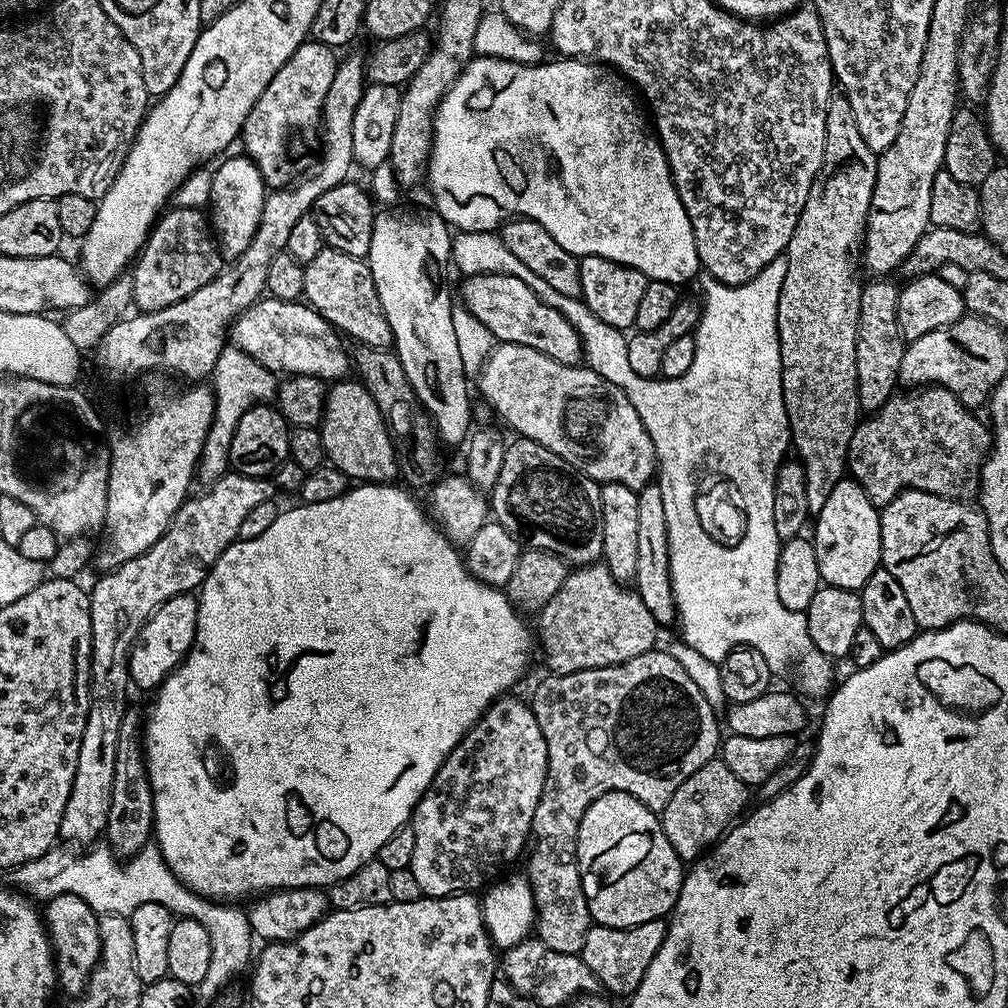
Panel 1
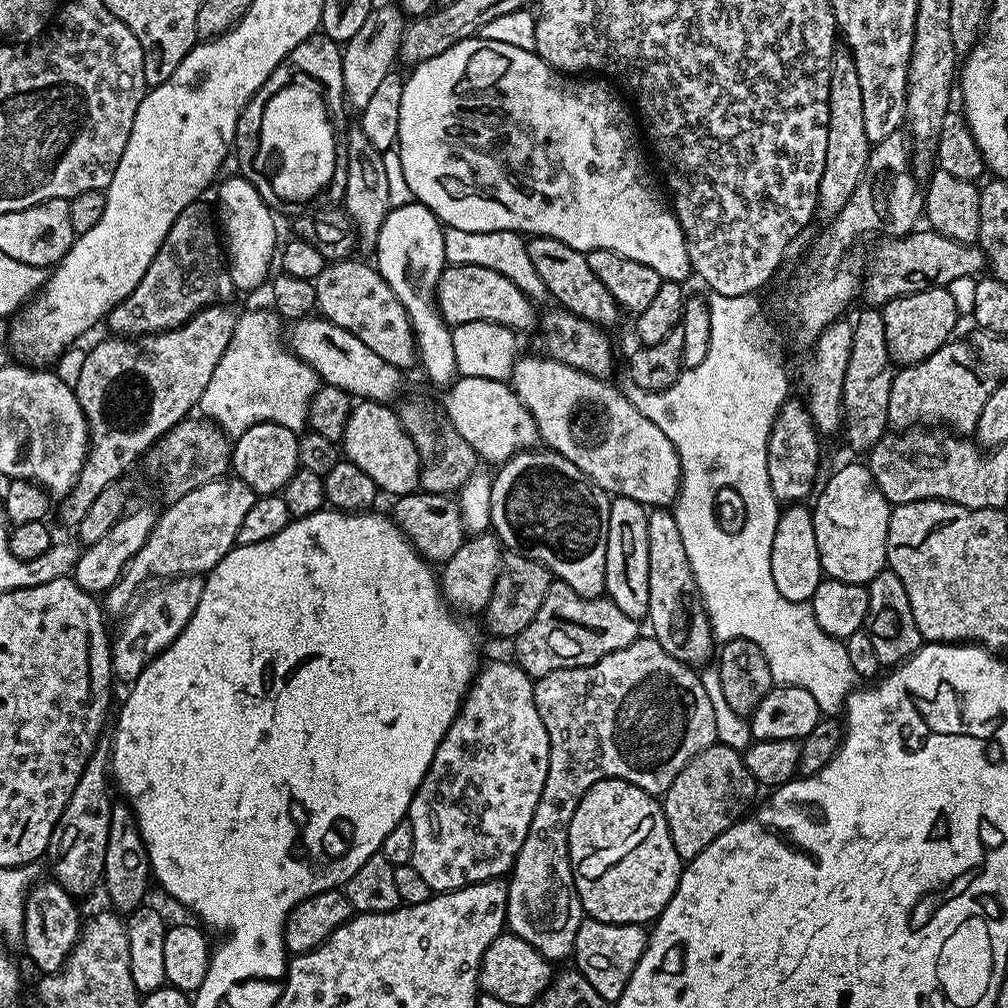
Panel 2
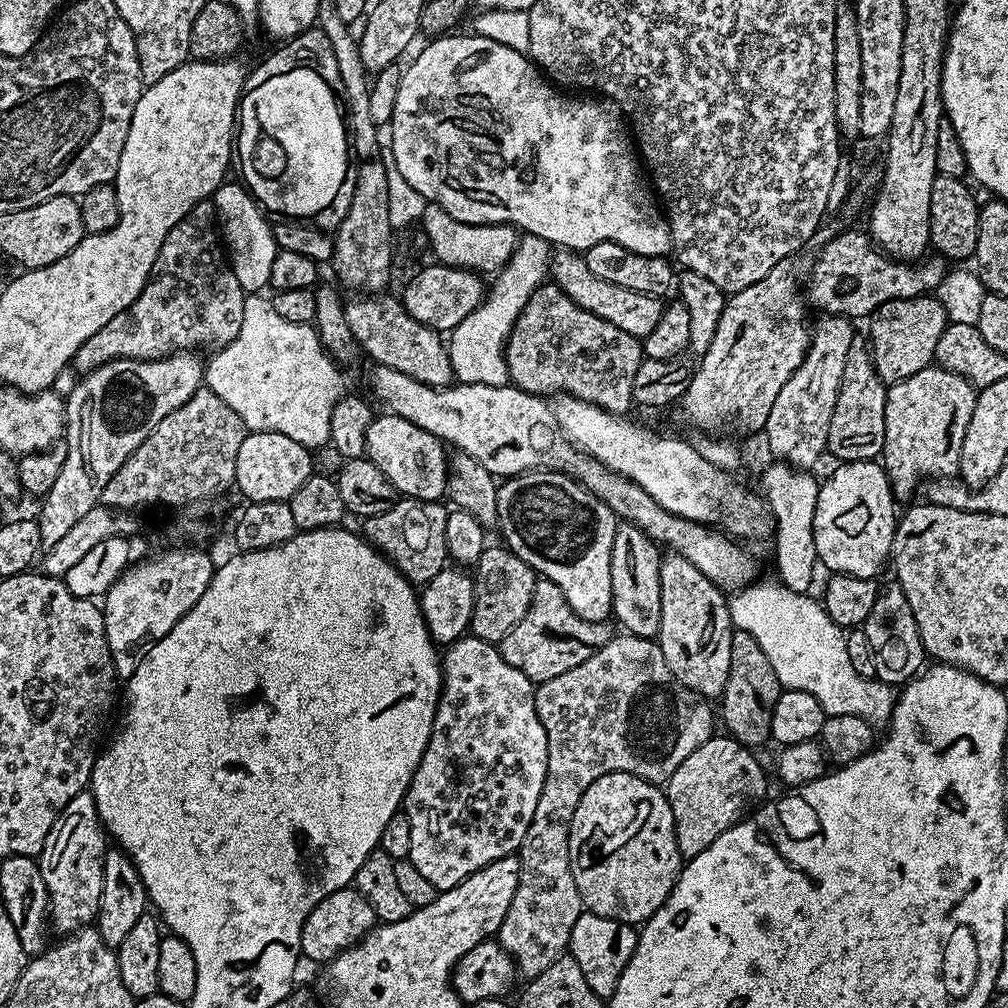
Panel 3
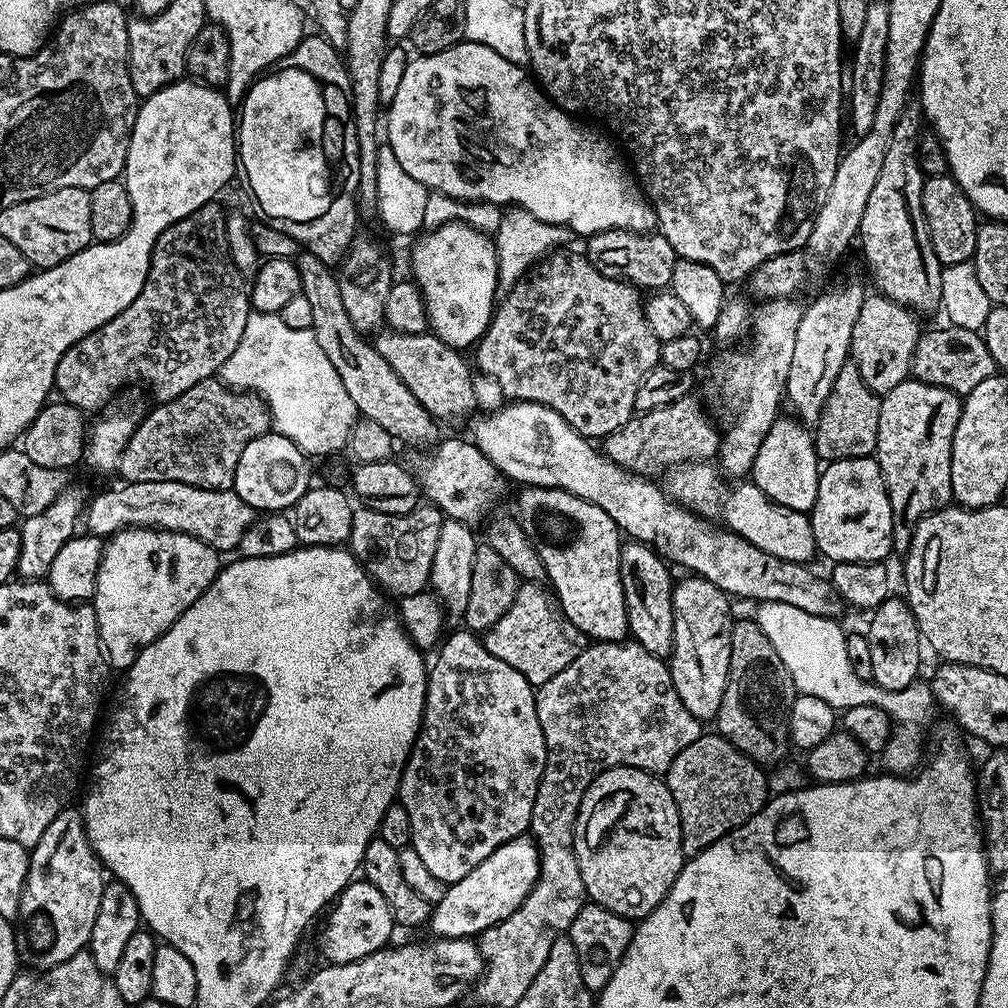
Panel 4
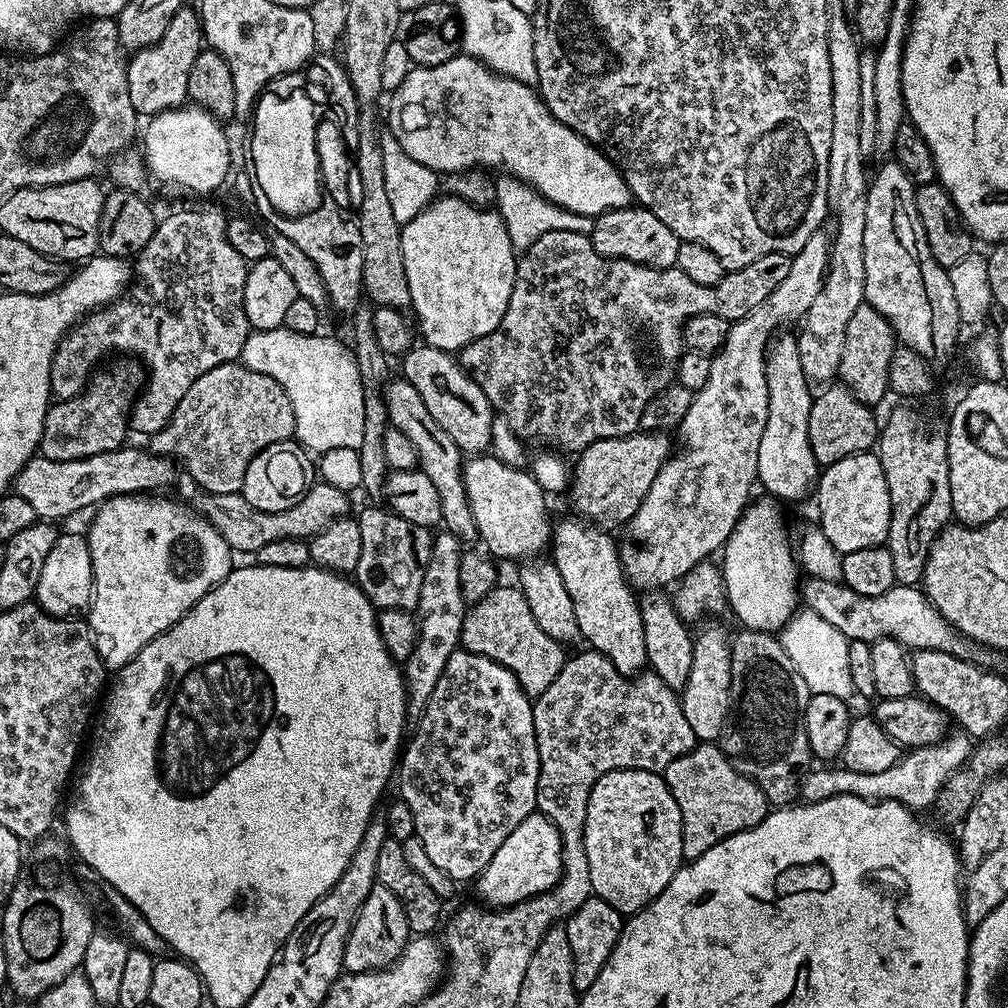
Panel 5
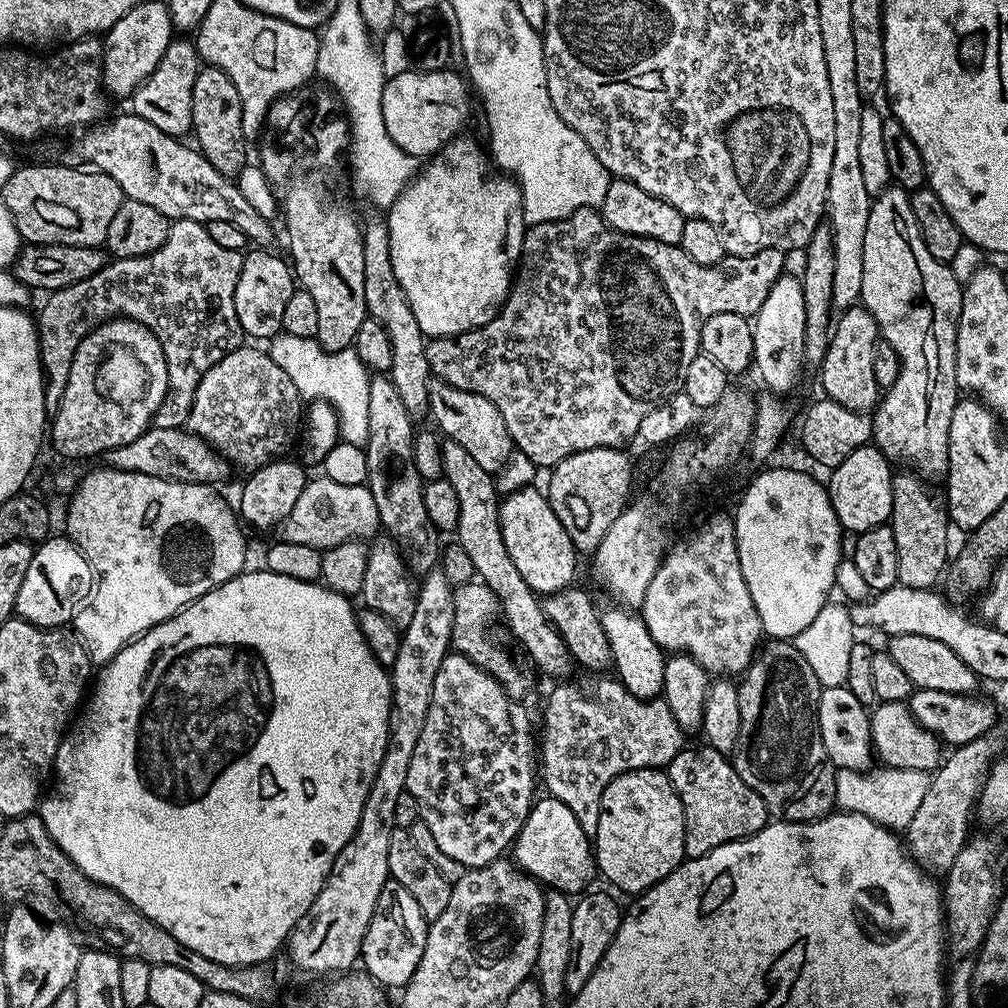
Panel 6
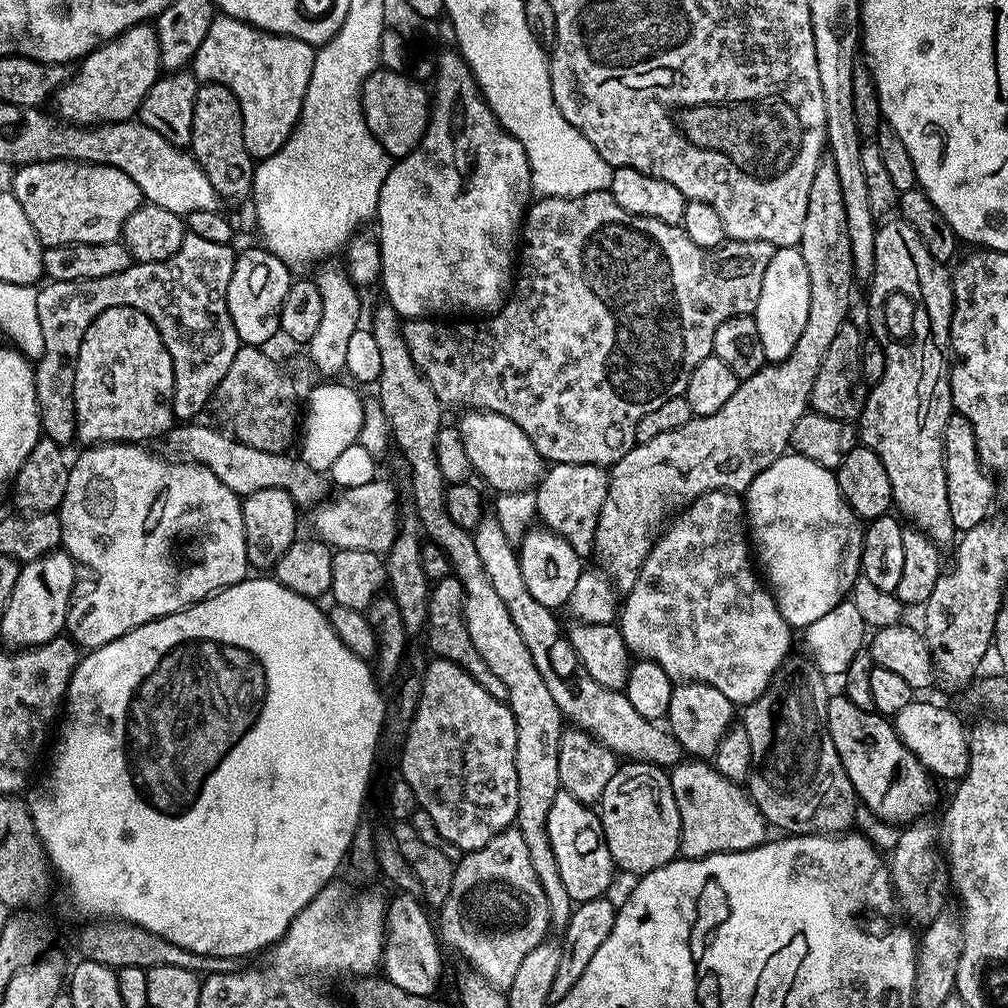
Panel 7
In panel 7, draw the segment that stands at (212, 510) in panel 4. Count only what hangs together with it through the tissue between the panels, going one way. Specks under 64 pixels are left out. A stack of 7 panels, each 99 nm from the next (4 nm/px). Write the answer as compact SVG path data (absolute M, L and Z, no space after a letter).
M375 478L364 486L345 488L336 494L336 497L333 495L311 509L315 539L323 540L333 549L353 548L388 553L398 531L395 490L382 478Z

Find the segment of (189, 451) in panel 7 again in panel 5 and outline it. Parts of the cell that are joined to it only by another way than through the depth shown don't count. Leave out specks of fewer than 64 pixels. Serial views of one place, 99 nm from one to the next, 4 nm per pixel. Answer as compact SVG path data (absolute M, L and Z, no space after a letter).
M121 446L112 452L94 454L90 458L78 458L77 460L51 460L39 454L32 457L22 466L22 470L16 475L14 481L15 495L26 498L30 507L36 511L37 517L44 522L60 522L63 516L72 516L83 508L95 509L111 496L128 496L131 494L148 494L153 490L164 490L176 480L178 464L175 459L159 456L152 451L143 448L128 448Z

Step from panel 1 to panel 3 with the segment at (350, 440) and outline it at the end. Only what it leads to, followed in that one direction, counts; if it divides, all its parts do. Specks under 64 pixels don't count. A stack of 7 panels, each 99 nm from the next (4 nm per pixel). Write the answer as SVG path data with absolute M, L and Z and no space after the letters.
M391 414L383 415L377 415L373 418L366 430L364 451L367 459L372 460L374 466L378 466L378 470L382 470L382 474L386 474L386 478L390 478L390 482L396 487L397 493L401 497L414 500L443 501L448 490L448 478L450 475L450 456L449 453L444 453L446 451L444 441L438 439L434 434L414 426L414 422L406 422L406 418Z

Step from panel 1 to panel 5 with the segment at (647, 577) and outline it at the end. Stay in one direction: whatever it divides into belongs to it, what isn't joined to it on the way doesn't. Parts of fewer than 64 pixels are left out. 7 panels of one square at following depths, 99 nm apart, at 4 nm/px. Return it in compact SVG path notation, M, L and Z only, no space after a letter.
M704 628L700 633L695 633L692 641L690 678L686 678L686 686L679 693L679 698L682 714L686 714L686 722L690 722L690 730L694 730L697 741L716 742L724 733L724 723L727 722L728 711L732 708L731 669L732 649L729 633L724 633L720 628Z

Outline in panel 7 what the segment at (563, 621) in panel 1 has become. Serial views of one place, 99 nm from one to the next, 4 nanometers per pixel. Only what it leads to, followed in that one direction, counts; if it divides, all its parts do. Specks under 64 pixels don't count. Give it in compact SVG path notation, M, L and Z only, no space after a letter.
M454 574L431 585L428 593L427 636L433 657L454 662L454 666L462 666L462 670L466 670L466 674L470 674L470 678L474 678L474 682L486 690L486 694L494 694L494 698L507 701L506 685L498 679L494 670L490 670L490 666L486 666L486 662L482 662L482 654L478 654L478 650L474 650L474 642L470 642L464 621L464 587Z

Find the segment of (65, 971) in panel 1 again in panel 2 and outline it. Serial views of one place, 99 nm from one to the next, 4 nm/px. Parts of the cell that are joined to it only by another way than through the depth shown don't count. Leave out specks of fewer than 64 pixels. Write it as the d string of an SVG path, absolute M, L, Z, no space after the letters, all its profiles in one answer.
M55 879L37 882L28 889L28 897L24 899L24 923L22 925L22 945L24 952L32 959L37 973L58 972L68 960L69 954L80 937L82 915L74 897Z

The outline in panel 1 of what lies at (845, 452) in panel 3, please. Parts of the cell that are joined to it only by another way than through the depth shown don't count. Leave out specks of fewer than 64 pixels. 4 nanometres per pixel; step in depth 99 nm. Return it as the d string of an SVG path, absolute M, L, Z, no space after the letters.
M872 278L860 290L858 342L856 343L856 389L861 409L874 414L897 391L900 384L902 354L906 347L898 326L900 288L892 278Z

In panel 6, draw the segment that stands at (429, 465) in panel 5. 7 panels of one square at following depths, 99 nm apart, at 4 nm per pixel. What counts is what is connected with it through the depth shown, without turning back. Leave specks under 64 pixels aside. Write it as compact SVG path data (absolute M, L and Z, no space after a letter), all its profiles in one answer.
M453 440L443 441L440 457L444 463L443 479L454 486L454 494L458 494L458 526L454 533L455 543L466 550L470 562L474 562L476 576L496 596L500 603L502 620L508 623L512 636L524 647L524 652L536 663L540 672L553 676L553 681L560 682L574 669L574 661L566 642L562 642L560 631L546 618L542 600L530 586L526 586L526 578L518 574L518 566L506 554L506 542L502 542L502 530L500 529L500 510L498 507L498 495L492 485L493 473L482 470L462 446L458 446Z

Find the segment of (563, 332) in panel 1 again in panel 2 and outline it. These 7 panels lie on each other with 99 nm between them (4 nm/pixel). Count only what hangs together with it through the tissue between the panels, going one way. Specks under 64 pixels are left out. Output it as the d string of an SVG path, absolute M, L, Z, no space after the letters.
M448 264L438 278L436 304L440 307L442 318L449 326L466 322L494 322L523 334L527 328L535 329L538 312L526 293L514 286L510 278L498 274L498 270L486 270L486 266L462 266Z

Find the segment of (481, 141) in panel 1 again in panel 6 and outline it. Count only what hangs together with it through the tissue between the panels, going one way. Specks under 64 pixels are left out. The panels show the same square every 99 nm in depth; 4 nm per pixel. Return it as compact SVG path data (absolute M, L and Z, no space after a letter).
M409 70L391 77L384 85L382 118L386 118L386 130L390 138L394 138L394 142L411 156L431 158L445 144L449 144L465 131L464 123L467 122L468 111L472 108L468 101L470 88L459 71L452 71Z

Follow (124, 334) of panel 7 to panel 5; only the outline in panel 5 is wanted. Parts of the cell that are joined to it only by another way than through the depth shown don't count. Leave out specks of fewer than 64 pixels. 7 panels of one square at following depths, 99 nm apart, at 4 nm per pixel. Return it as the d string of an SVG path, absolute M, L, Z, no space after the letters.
M116 358L112 362L105 372L97 371L89 379L84 391L77 396L49 407L40 439L39 455L51 460L77 460L112 452L125 443L124 435L130 432L129 416L145 383L146 372L141 361L136 358Z

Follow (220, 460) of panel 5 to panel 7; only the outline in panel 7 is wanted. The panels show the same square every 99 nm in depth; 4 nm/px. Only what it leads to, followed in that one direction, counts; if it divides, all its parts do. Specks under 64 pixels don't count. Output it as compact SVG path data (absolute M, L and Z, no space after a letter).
M241 345L208 408L216 422L244 445L282 454L298 434L298 392L295 382L264 351L257 345Z

